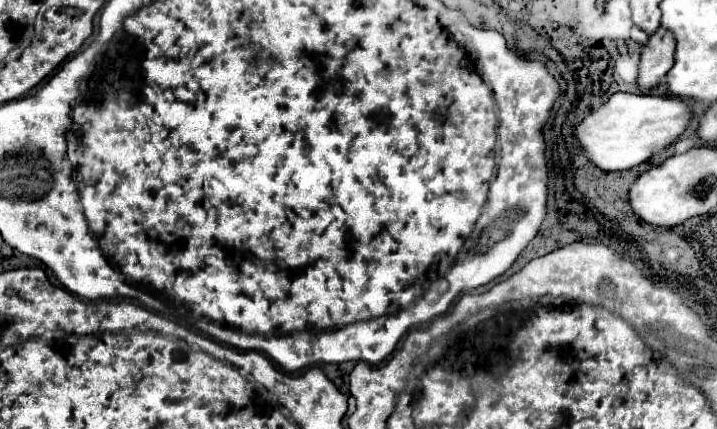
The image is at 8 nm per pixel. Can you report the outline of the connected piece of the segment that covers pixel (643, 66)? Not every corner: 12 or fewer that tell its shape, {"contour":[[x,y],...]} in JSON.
{"contour":[[658,28],[642,50],[638,86],[650,90],[674,66],[674,36]]}

